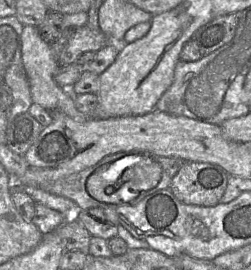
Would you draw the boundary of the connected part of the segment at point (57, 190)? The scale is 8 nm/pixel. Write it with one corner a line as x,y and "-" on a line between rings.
88,167
78,173
51,182
43,186
41,189
59,196
69,198
74,201
81,209
99,207
114,210
115,204
100,202
90,196
87,192
87,179
96,171
103,170
95,170
95,168

